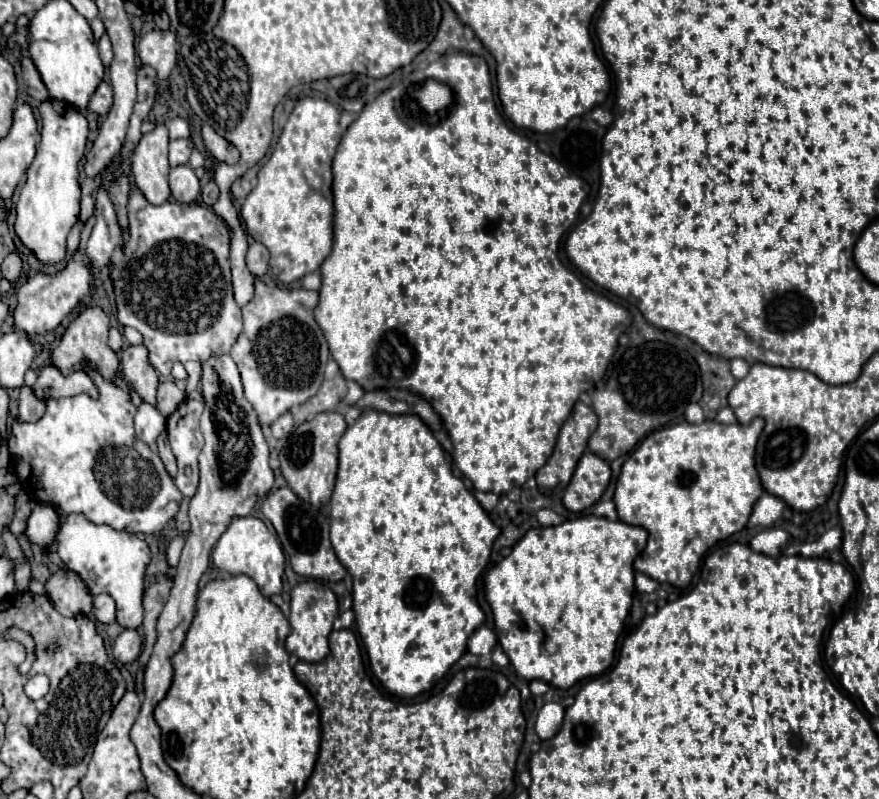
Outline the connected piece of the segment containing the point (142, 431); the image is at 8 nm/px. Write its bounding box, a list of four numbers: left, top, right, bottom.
[134,402,166,448]

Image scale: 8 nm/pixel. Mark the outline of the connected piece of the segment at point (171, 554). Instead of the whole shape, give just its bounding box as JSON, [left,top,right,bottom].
[168,536,184,566]

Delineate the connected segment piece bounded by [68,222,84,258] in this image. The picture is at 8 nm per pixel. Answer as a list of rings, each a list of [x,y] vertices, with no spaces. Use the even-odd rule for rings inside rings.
[[[76,222],[74,228],[72,228],[70,234],[68,234],[68,258],[72,258],[74,252],[78,250],[78,242],[80,242],[80,232],[82,232],[82,228],[84,228],[84,222]]]

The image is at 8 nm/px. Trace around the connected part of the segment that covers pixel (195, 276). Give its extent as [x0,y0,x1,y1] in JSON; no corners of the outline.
[110,188,242,376]

